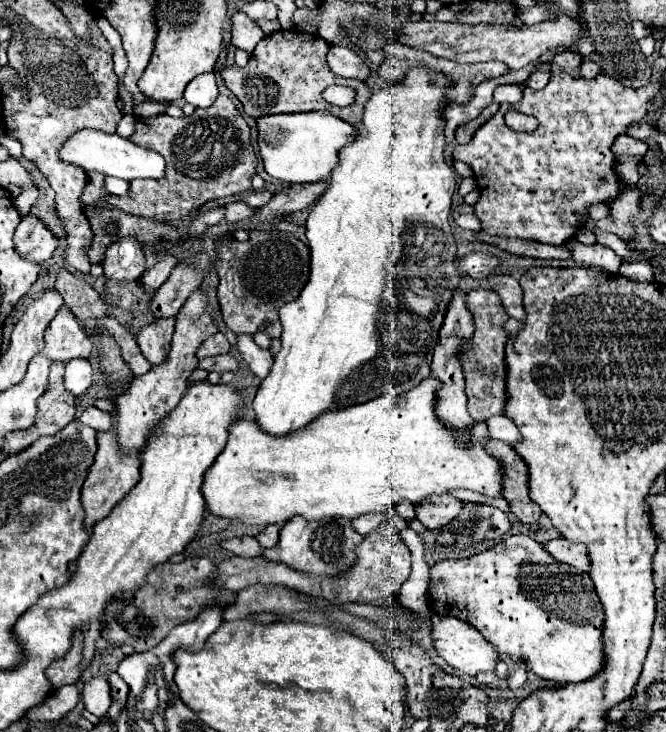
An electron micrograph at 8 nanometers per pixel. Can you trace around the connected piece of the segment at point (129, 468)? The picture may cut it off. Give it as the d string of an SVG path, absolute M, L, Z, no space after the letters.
M116 430L97 433L98 449L94 457L94 464L88 472L88 478L82 486L82 504L86 512L86 526L88 532L100 520L104 520L112 508L134 488L140 476L140 458L138 456L122 456L116 450Z

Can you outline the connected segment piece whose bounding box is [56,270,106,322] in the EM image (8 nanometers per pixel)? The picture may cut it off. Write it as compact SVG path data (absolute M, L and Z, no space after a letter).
M56 272L56 290L80 322L84 322L84 318L106 316L106 304L104 300L100 300L98 292L88 282L72 276L70 272Z

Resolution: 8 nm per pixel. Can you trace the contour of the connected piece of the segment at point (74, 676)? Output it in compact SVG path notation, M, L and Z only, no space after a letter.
M76 630L74 638L72 638L72 646L68 650L68 656L56 660L54 664L50 664L50 668L46 668L48 682L54 688L52 692L56 692L60 686L78 682L78 678L82 676L82 670L80 670L82 650L84 650L84 636L80 630Z

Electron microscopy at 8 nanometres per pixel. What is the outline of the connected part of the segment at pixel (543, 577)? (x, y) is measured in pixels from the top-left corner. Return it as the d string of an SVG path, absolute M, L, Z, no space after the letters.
M508 536L486 552L438 562L430 570L430 576L430 604L436 614L446 616L448 612L448 616L472 624L498 652L524 658L530 670L540 678L560 684L578 684L604 670L604 606L600 604L590 576L554 560L530 536Z

